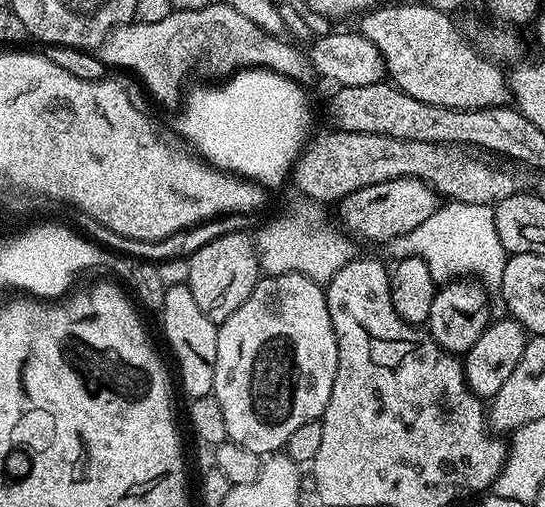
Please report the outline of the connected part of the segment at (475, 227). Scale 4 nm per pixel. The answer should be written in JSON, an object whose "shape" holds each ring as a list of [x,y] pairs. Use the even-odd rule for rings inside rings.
{"shape":[[[455,201],[445,202],[430,221],[418,225],[409,235],[393,239],[390,250],[396,257],[418,255],[430,265],[430,273],[440,285],[457,277],[472,276],[489,288],[499,288],[508,260],[502,241],[498,241],[498,229],[494,229],[493,208]]]}

